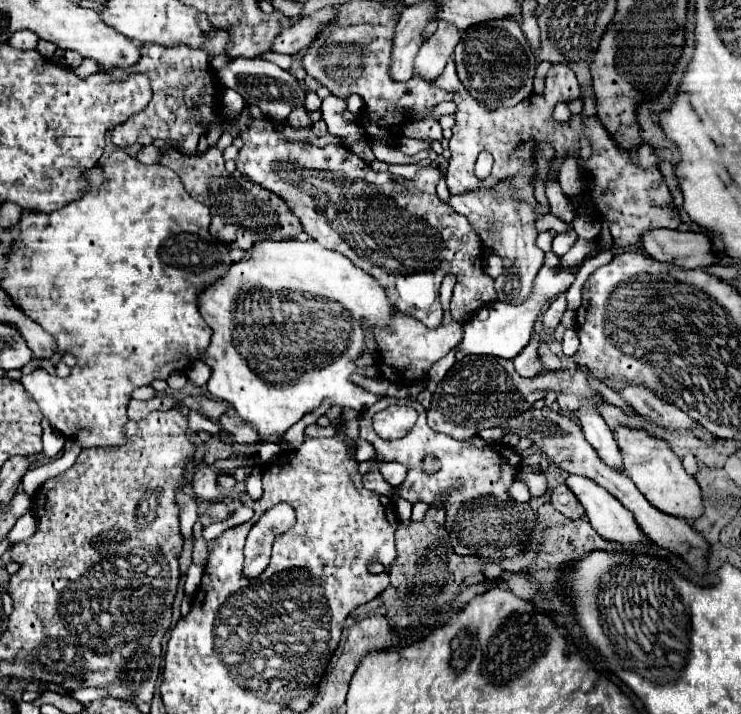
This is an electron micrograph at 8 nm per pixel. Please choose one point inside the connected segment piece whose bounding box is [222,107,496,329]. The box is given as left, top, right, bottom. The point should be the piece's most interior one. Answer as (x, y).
(395, 229)

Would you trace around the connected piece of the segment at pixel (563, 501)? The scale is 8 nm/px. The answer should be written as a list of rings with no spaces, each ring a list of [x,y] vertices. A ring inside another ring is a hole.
[[[566,485],[554,487],[552,493],[550,493],[550,501],[552,501],[552,505],[554,505],[562,515],[566,515],[566,517],[570,517],[570,519],[582,517],[582,513],[584,513],[582,505],[576,501],[574,493],[566,489]]]

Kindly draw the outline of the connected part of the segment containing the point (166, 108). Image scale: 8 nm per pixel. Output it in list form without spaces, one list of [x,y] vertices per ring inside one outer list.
[[[144,45],[140,65],[136,71],[142,71],[150,77],[152,83],[152,99],[140,111],[128,117],[128,121],[116,125],[112,129],[112,141],[118,147],[134,145],[142,131],[150,133],[152,139],[164,139],[178,143],[176,149],[188,155],[196,153],[196,145],[200,135],[206,133],[212,119],[216,119],[220,93],[218,93],[218,79],[212,69],[208,69],[208,55],[202,49],[188,49],[186,45],[178,45],[174,49],[162,45]]]

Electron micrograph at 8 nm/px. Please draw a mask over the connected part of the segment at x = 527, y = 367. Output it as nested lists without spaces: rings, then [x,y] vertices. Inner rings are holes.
[[[534,335],[532,341],[514,359],[514,367],[522,377],[534,377],[540,373],[542,367],[536,359],[536,351],[538,351],[538,337]]]

